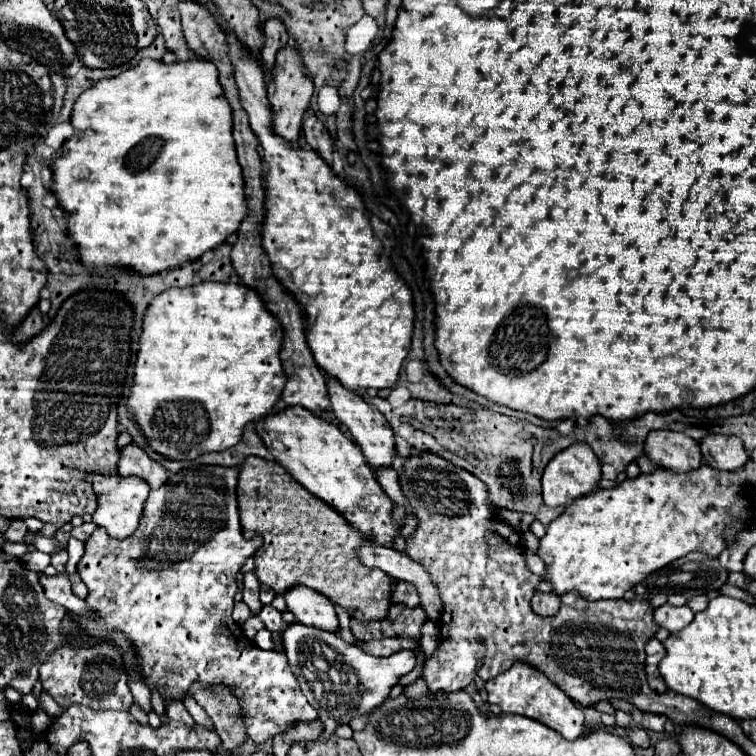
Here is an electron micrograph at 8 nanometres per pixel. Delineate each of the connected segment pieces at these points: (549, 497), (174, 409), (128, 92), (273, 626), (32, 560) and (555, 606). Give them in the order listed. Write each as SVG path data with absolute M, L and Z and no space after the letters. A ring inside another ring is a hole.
M573 443L571 447L563 449L561 453L557 453L545 467L543 473L543 501L547 507L559 507L559 505L567 505L569 501L583 497L587 493L593 491L593 487L601 481L601 463L595 457L595 453L591 451L591 447L587 443Z
M201 281L199 285L191 285L187 289L167 289L159 297L155 297L155 301L149 305L149 309L145 313L143 335L141 335L141 343L139 343L137 361L135 361L133 387L131 387L131 395L127 401L129 413L137 419L139 429L147 437L151 449L155 449L157 453L161 453L169 459L195 459L209 451L223 451L227 447L233 447L241 439L243 427L251 421L267 417L271 413L271 409L275 407L275 403L281 399L283 387L287 383L287 375L285 375L283 363L279 359L281 347L283 347L283 325L275 315L271 315L265 309L265 305L263 305L259 293L255 293L255 289L247 289L247 285L241 285L241 283L213 283L213 281Z
M141 59L139 65L123 71L117 77L111 77L107 81L99 81L99 85L91 85L87 93L81 93L75 101L73 113L71 113L71 125L73 127L95 127L95 131L81 131L75 133L71 139L63 143L63 155L53 161L53 193L59 197L59 205L71 213L69 219L69 235L75 239L79 253L83 257L83 263L87 267L107 267L111 261L119 261L123 267L137 269L141 273L157 273L171 269L175 265L195 261L205 251L221 245L231 233L235 233L247 215L247 197L243 197L243 175L239 169L237 153L235 153L235 141L233 141L233 121L231 121L231 107L227 99L223 97L223 89L219 85L219 73L213 65L213 61L207 59L193 59L193 61L179 61L179 63L163 63L155 59Z
M263 605L261 607L261 611L257 613L257 617L265 623L265 627L269 629L269 631L273 631L273 633L281 633L285 627L287 627L287 623L283 623L283 619L281 619L281 613L273 607L273 605Z
M35 550L33 552L26 553L26 555L21 559L21 562L25 567L27 567L27 569L43 572L44 569L50 565L51 557L49 554Z
M535 593L535 597L531 599L531 607L537 615L543 615L543 617L551 617L559 611L561 607L561 601L559 601L559 595L557 593Z

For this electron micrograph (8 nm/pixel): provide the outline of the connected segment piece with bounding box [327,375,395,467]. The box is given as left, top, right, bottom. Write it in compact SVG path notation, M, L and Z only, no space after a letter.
M327 375L327 389L329 389L333 415L339 419L339 423L347 425L351 437L357 441L357 445L361 447L363 455L367 457L367 463L373 465L373 467L387 467L387 465L391 465L391 459L395 455L395 447L393 447L393 431L387 425L387 419L375 407L371 407L357 391L345 389L331 375Z

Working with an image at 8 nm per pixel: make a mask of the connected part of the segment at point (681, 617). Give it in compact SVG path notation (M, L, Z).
M661 605L659 609L655 609L653 619L659 627L667 629L669 633L675 633L677 629L683 629L693 621L693 611L687 605L683 605L683 607Z

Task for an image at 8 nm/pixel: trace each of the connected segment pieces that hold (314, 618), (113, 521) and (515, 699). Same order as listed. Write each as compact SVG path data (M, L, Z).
M295 585L283 593L287 609L295 615L295 619L303 625L335 631L339 627L335 609L327 597L315 593L305 585Z
M91 473L89 483L93 485L93 491L97 495L97 511L93 515L93 523L103 527L111 537L115 539L125 539L131 533L135 533L139 519L145 509L145 501L149 495L149 485L141 477L121 477L121 475L99 475Z
M517 661L511 669L501 673L499 677L487 681L485 689L487 689L487 701L499 705L505 713L519 713L519 715L531 717L531 719L555 729L565 739L577 739L583 733L583 727L585 727L583 711L577 707L577 703L571 701L563 693L563 689L555 687L555 683L547 681L547 677L529 663Z

